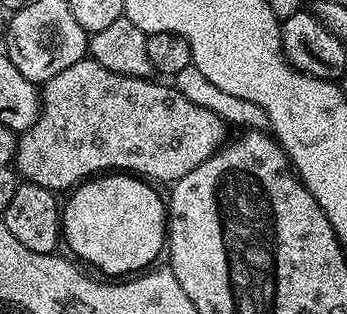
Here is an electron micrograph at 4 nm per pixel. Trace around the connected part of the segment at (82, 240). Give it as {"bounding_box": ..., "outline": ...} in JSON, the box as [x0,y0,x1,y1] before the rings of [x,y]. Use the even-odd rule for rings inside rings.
{"bounding_box":[61,172,168,276],"outline":[[[106,172],[73,187],[72,193],[69,195],[71,198],[67,202],[65,199],[64,205],[61,207],[61,237],[64,239],[65,245],[66,242],[70,245],[71,252],[69,251],[69,253],[75,259],[83,258],[88,265],[103,270],[106,273],[103,275],[106,276],[134,276],[145,271],[151,265],[149,262],[161,250],[163,253],[164,243],[168,238],[168,206],[163,195],[161,198],[153,188],[155,189],[149,181],[129,172]]]}

